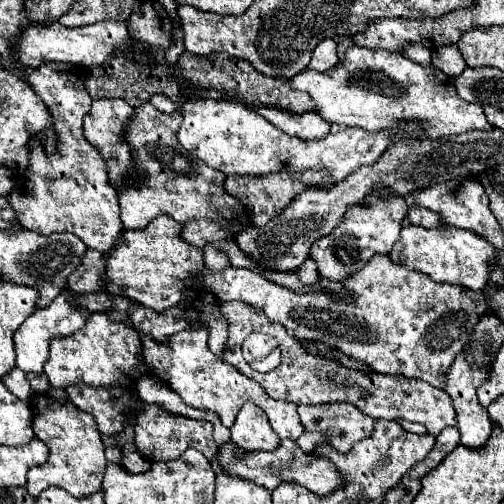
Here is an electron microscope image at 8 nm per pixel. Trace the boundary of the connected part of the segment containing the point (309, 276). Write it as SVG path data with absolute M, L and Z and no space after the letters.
M307 258L303 262L303 266L297 270L297 274L299 274L299 278L303 278L305 286L311 286L311 282L319 280L319 272L317 272L317 266L315 266L313 258Z

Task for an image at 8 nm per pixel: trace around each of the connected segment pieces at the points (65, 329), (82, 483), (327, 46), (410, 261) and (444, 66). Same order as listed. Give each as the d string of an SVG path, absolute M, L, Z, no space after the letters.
M63 290L63 294L59 294L47 308L37 310L35 314L31 314L23 326L19 326L19 330L15 332L15 352L17 352L17 366L27 374L27 372L35 372L41 374L43 372L43 364L49 358L49 344L55 338L67 338L71 334L75 334L77 330L81 330L87 322L87 316L93 314L87 308L79 306L75 308L73 302L69 302L69 298L77 298L77 294L73 290Z
M47 392L37 394L31 402L31 408L33 408L35 436L47 444L49 460L43 466L29 470L25 486L29 494L37 496L47 486L65 488L73 496L87 496L97 492L103 482L103 470L107 466L107 460L95 418L87 412L81 412L73 404L55 402Z
M325 38L323 42L319 42L319 46L313 50L309 68L317 70L317 72L327 72L331 70L335 64L339 62L337 58L337 44L331 38Z
M407 226L401 230L401 238L395 242L389 258L411 270L425 272L435 282L459 284L469 290L483 290L487 284L487 262L495 258L495 248L485 238L479 238L479 234L473 230L459 230L455 226L439 226L431 230L423 226Z
M451 44L451 46L441 46L433 50L433 66L445 72L447 76L457 78L459 72L465 70L465 60L461 58L457 46Z

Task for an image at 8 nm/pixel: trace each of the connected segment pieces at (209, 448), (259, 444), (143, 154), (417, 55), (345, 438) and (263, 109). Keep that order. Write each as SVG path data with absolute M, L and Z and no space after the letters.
M143 404L143 410L137 414L137 428L135 428L135 446L137 452L147 462L167 462L179 458L187 448L195 448L211 460L217 454L217 444L213 440L213 424L207 420L193 420L181 414L171 414L157 404Z
M245 402L231 426L231 442L245 450L275 450L281 438L271 430L271 424L263 410L253 402Z
M151 104L135 108L125 138L133 148L139 168L145 172L145 180L141 184L129 184L127 190L119 194L121 222L127 230L137 230L145 228L159 214L169 214L179 224L191 222L191 218L211 218L213 222L219 222L227 234L235 236L239 230L251 226L251 220L247 218L247 212L243 212L243 206L231 198L231 194L223 194L223 178L227 178L227 174L211 170L179 146L175 132L179 132L181 118L181 112L163 114Z
M423 44L407 46L407 50L403 50L403 54L407 58L411 58L411 62L421 62L421 66L431 64L431 50L427 50Z
M331 402L331 404L321 404L321 406L299 406L297 412L299 412L299 418L305 426L305 432L303 432L303 436L297 438L297 442L299 442L301 450L307 450L307 454L315 448L317 442L325 440L325 436L327 436L327 442L331 442L331 446L335 446L337 450L349 452L357 440L367 438L371 434L373 424L375 424L375 418L365 416L363 412L359 412L351 404Z
M257 106L257 114L267 118L271 124L281 128L283 132L303 138L303 140L315 140L315 138L325 138L325 134L331 130L331 124L325 122L319 114L315 112L305 112L305 114L291 114L283 112L277 108L269 106Z

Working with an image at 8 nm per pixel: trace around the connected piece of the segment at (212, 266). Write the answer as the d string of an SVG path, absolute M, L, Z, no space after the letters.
M207 246L207 250L203 250L205 254L205 266L209 270L225 270L227 266L227 254L219 254L219 250L215 250L215 246Z

